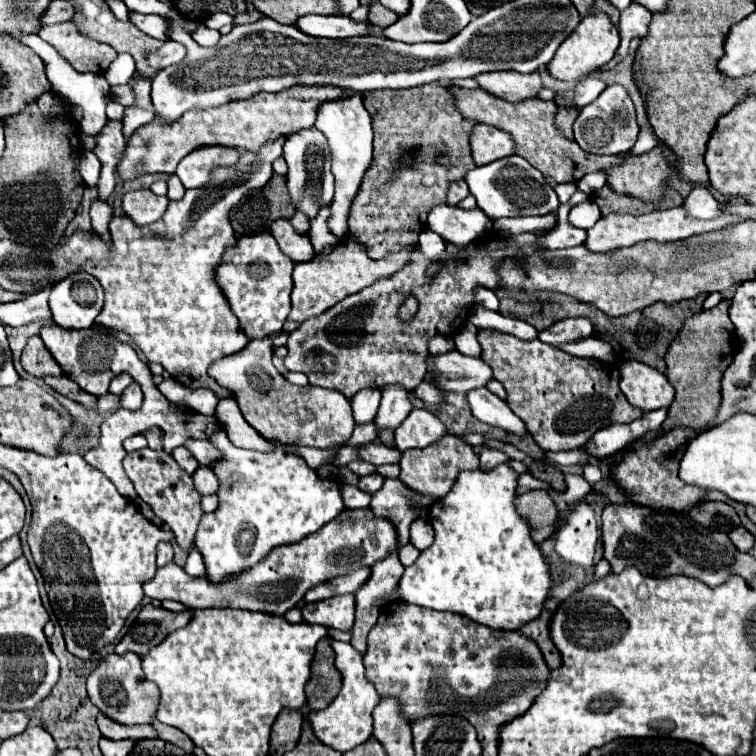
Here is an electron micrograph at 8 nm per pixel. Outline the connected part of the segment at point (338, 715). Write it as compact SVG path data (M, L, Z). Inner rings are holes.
M332 639L331 646L336 656L336 667L344 678L344 684L340 694L328 708L312 712L308 718L320 742L332 746L338 752L348 752L372 736L372 710L380 702L380 696L364 676L363 656L350 643Z

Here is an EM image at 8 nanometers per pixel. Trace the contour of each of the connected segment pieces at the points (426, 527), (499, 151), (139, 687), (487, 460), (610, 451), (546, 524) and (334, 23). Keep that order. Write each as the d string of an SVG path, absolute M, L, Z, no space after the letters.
M416 518L410 526L410 542L418 548L418 550L426 550L434 540L434 532L432 526L426 518Z
M476 124L472 128L470 144L476 166L484 166L498 158L514 154L514 140L506 132L486 124Z
M134 652L126 654L108 654L88 676L88 696L108 718L120 724L148 724L160 700L160 690L154 682L144 678L140 668L140 656Z
M482 448L479 452L479 467L484 471L491 470L509 460L510 458L504 452L493 448Z
M658 410L658 412L646 412L642 418L630 424L612 424L600 432L596 432L584 452L588 454L590 460L602 460L602 458L612 458L618 452L622 452L628 444L656 432L660 424L664 422L668 410Z
M532 490L516 496L516 510L528 520L532 540L536 544L544 542L554 534L558 522L558 508L544 490Z
M308 14L302 16L296 26L310 36L320 36L320 38L350 38L350 36L364 36L372 32L372 24L366 22L356 22L350 16L316 16Z

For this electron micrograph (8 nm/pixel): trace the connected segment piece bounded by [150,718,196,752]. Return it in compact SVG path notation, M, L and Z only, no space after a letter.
M156 718L150 722L150 726L156 730L156 734L158 734L162 740L168 740L168 742L172 742L172 744L178 744L182 750L192 752L192 750L196 748L194 742L192 742L192 738L188 738L184 732L180 732L180 730L176 730L176 728L172 728L172 726L164 726L162 722L156 722Z

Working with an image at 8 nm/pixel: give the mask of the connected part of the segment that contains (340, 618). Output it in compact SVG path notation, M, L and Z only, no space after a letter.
M344 594L320 602L306 604L302 608L302 616L310 624L322 624L338 630L350 630L354 624L356 598L354 594Z

